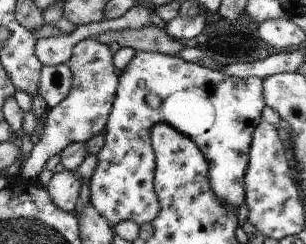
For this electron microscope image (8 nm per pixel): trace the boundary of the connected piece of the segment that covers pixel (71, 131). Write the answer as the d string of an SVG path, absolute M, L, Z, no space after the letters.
M81 40L73 48L68 66L72 73L71 90L65 100L48 109L43 135L33 146L30 157L21 166L22 179L37 181L51 156L62 153L67 146L74 145L75 142L88 142L106 129L109 114L114 106L120 74L118 68L114 66L114 53L111 52L111 48L106 43L101 44L99 40Z

